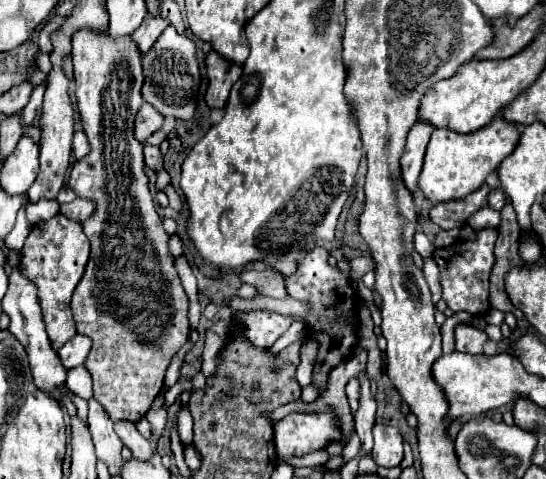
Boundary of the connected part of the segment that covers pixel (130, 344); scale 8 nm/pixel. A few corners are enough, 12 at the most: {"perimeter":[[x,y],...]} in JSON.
{"perimeter":[[72,34],[92,198],[72,294],[108,418],[138,422],[188,296],[144,174],[132,36]]}

